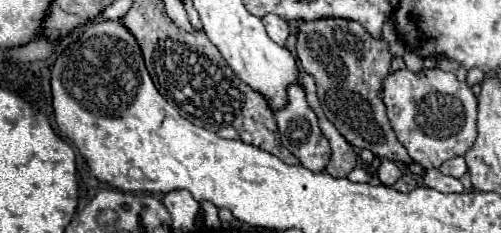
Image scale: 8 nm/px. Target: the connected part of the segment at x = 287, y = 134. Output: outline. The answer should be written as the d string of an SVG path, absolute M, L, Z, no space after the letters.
M294 84L288 88L288 106L276 112L276 122L282 134L282 144L300 160L300 164L312 172L324 172L326 164L330 162L330 144L324 138L324 134L318 128L318 118L316 114L310 110L306 98L304 98L304 90Z

